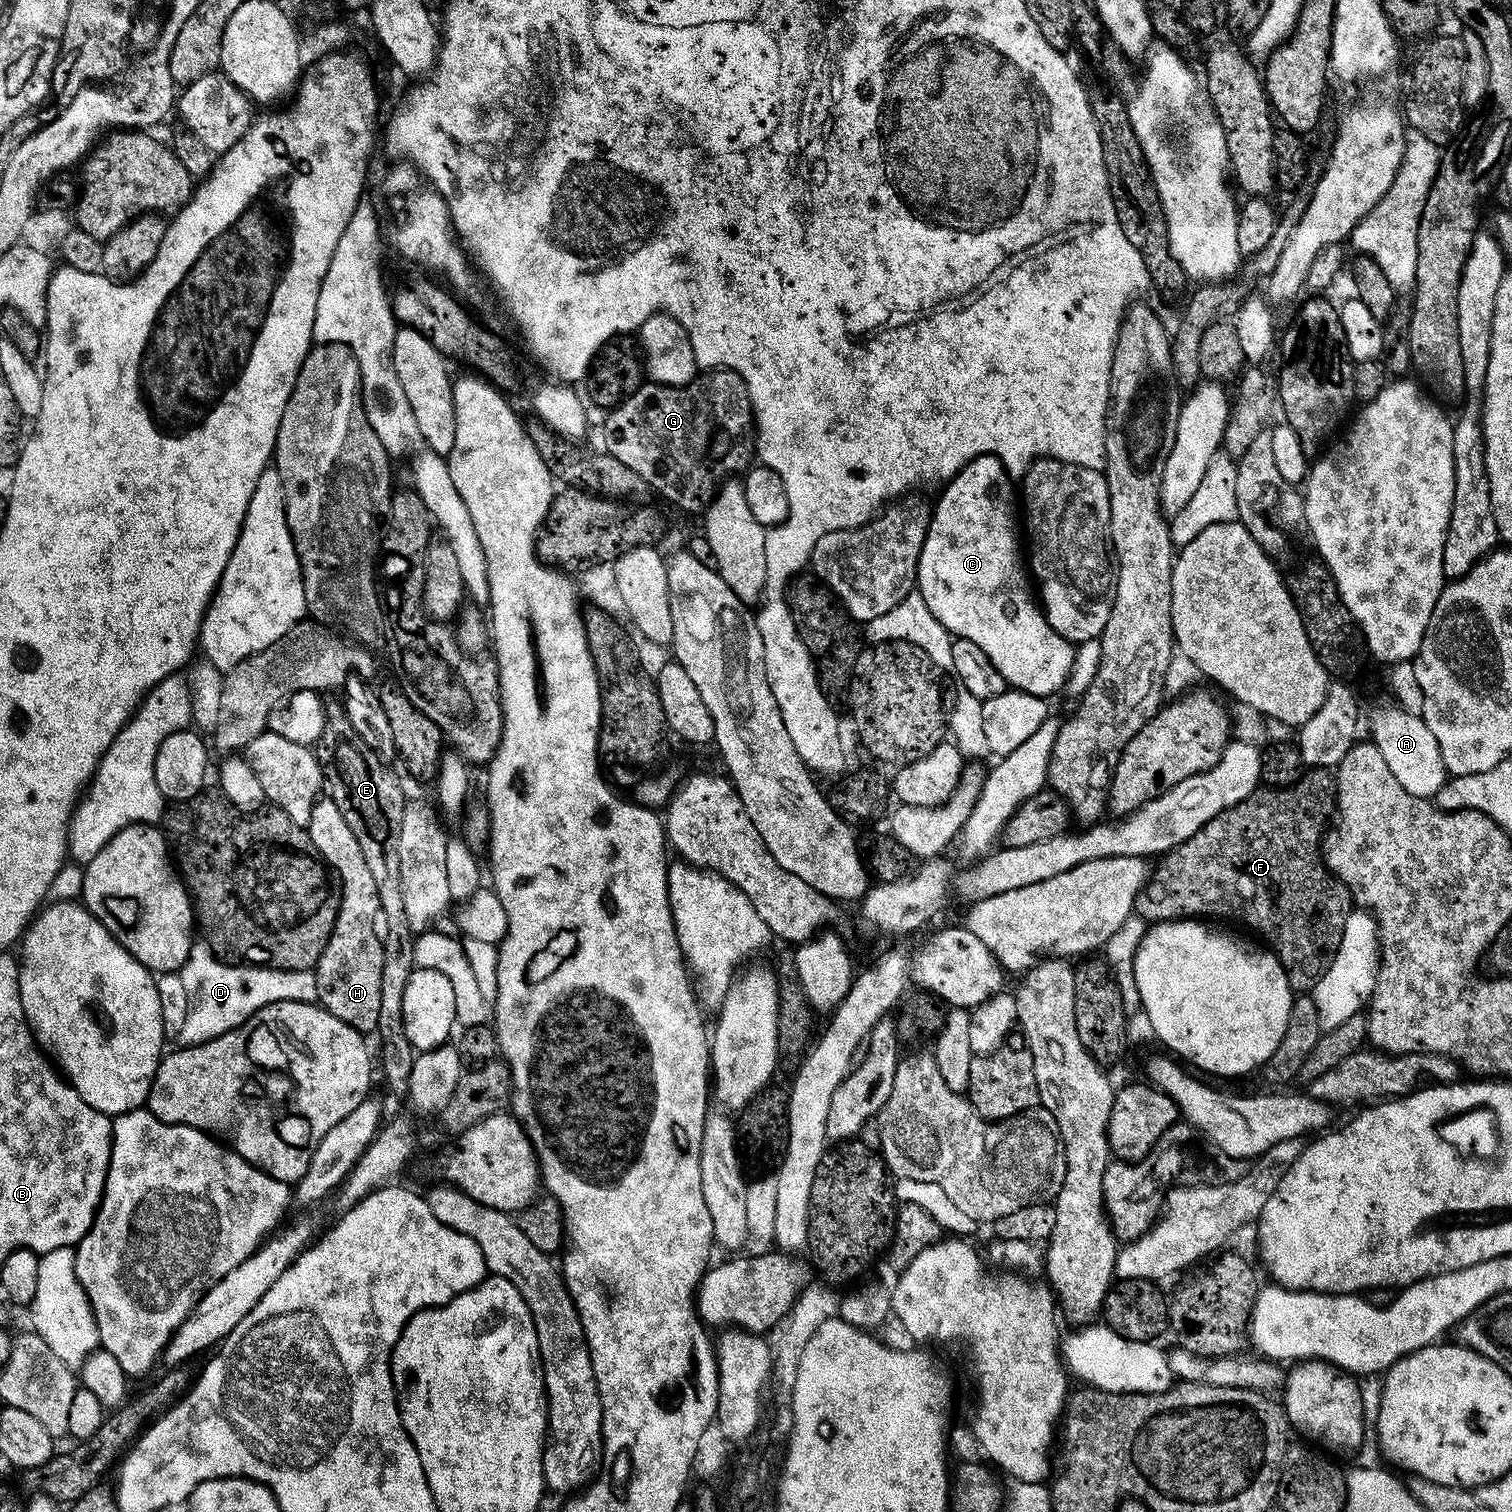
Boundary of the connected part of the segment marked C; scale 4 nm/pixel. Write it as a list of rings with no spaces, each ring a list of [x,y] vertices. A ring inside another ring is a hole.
[[[975,456],[968,461],[959,472],[955,473],[947,481],[948,484],[944,488],[944,493],[940,496],[936,508],[931,513],[928,521],[928,533],[924,539],[924,545],[920,551],[920,565],[916,567],[916,582],[920,596],[926,602],[926,606],[930,610],[930,614],[934,614],[934,618],[948,631],[953,637],[969,640],[974,642],[974,646],[979,648],[990,658],[990,662],[994,662],[994,666],[1002,674],[1002,678],[1006,678],[1006,682],[1013,688],[1022,692],[1029,692],[1031,696],[1051,697],[1051,692],[1056,692],[1068,680],[1068,675],[1072,672],[1072,648],[1068,645],[1069,637],[1067,635],[1056,632],[1048,625],[1048,618],[1044,615],[1041,605],[1037,603],[1028,593],[1028,584],[1030,588],[1030,580],[1026,575],[1026,568],[1020,565],[1020,552],[1022,556],[1022,544],[1016,541],[1016,524],[1018,528],[1018,520],[1012,517],[1012,484],[1007,472],[1005,472],[1002,462],[997,456]]]

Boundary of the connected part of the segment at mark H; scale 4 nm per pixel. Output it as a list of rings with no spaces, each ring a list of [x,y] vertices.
[[[320,798],[312,805],[306,834],[312,839],[314,846],[318,846],[318,850],[324,855],[325,864],[338,877],[340,885],[338,918],[334,922],[330,942],[326,942],[326,950],[322,950],[322,958],[318,958],[314,969],[316,1000],[321,1008],[334,1014],[334,1018],[342,1018],[342,1022],[346,1022],[354,1030],[362,1034],[375,1033],[378,1014],[382,1010],[384,957],[384,942],[381,933],[376,933],[380,916],[378,886],[370,874],[370,866],[366,864],[362,846],[358,844],[354,830],[346,826],[342,810],[338,810],[332,799]]]

